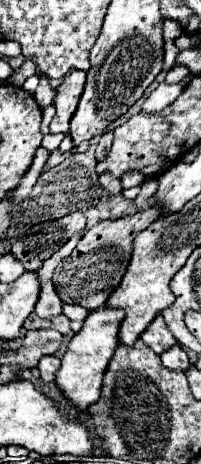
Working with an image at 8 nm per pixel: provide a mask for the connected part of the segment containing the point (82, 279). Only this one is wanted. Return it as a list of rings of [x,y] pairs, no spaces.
[[[153,206],[119,220],[103,220],[97,226],[85,230],[85,236],[81,238],[77,248],[65,260],[61,270],[57,270],[53,276],[59,298],[65,304],[79,304],[87,310],[95,310],[103,306],[113,294],[113,290],[121,284],[121,278],[127,272],[135,236],[161,216],[163,216],[163,206]]]

